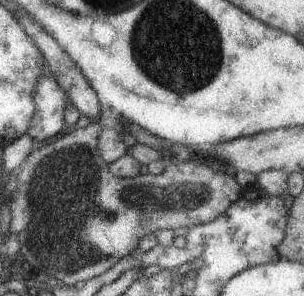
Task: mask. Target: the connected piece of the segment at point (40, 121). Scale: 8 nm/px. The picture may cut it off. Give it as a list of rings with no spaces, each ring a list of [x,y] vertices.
[[[51,72],[40,79],[35,92],[36,109],[27,133],[33,139],[47,140],[63,130],[65,105],[71,102]]]

